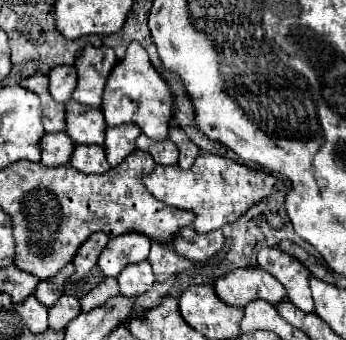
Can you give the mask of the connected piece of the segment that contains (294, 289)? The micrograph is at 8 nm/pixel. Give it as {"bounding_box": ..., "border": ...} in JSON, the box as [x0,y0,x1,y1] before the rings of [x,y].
{"bounding_box":[258,247,314,313],"border":[[[264,247],[258,251],[258,265],[274,275],[288,291],[288,301],[304,313],[314,313],[314,301],[310,299],[310,271],[292,255],[278,247]]]}

